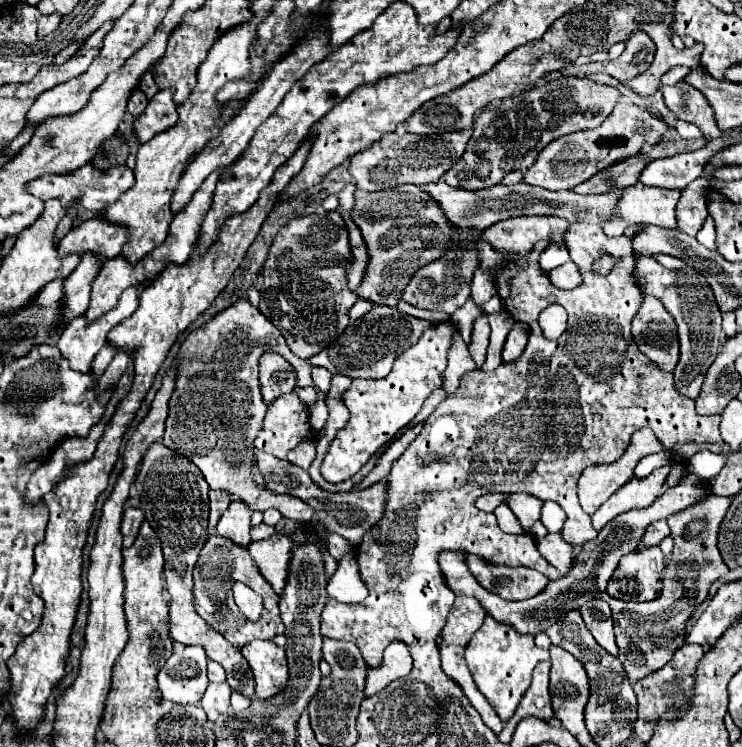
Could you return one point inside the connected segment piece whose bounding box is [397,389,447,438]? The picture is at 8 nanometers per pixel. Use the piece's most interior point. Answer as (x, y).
(438, 395)

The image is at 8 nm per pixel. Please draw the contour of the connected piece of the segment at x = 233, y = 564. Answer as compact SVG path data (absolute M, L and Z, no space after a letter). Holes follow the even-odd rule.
M211 535L207 539L207 543L203 545L197 565L193 569L193 605L195 611L215 629L219 631L223 637L227 637L227 641L231 641L235 647L243 647L247 643L251 643L253 639L273 639L277 633L283 633L283 621L279 617L279 595L271 589L271 585L267 585L267 581L263 579L263 575L259 573L259 569L255 567L251 555L247 549L235 545L231 539L225 539L221 535ZM233 581L243 581L245 585L253 587L253 591L257 591L263 597L263 615L259 621L251 623L247 621L231 595L231 587L229 583Z

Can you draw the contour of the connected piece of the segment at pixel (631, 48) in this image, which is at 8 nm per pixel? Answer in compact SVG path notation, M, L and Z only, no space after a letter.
M637 31L635 35L631 35L631 39L627 41L625 51L621 53L621 57L607 61L607 63L585 63L585 65L569 65L565 67L561 73L563 75L593 75L593 73L607 73L613 79L627 83L629 79L641 75L643 71L649 69L651 61L655 55L655 45L649 39L647 33Z

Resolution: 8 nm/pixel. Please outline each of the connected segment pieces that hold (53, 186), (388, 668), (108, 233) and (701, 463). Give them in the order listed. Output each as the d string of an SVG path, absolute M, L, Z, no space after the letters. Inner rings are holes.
M87 163L87 165L83 165L83 169L75 169L75 173L37 177L35 181L31 181L31 185L27 185L27 191L31 195L39 197L41 201L59 197L65 207L69 207L71 203L77 203L77 205L83 205L83 209L101 213L103 209L107 209L107 205L113 205L119 199L119 195L123 195L127 189L131 189L133 183L135 183L133 171L127 165L115 165L111 169L97 169L97 167L93 167L93 163ZM97 199L99 199L99 207L87 207L87 205L93 205Z
M394 640L383 655L383 663L379 669L367 671L365 681L365 699L373 697L377 691L383 689L383 685L389 685L393 679L409 675L413 668L413 660L406 653L406 644L401 640Z
M93 217L83 221L79 227L71 227L59 243L59 253L93 251L101 261L105 261L119 255L123 241L127 241L127 229L123 229L123 225L107 225L105 221L99 221L99 217Z
M704 451L696 453L687 461L687 466L693 470L693 475L699 479L709 479L713 475L717 475L721 471L721 467L725 465L725 459L719 455L706 455Z

